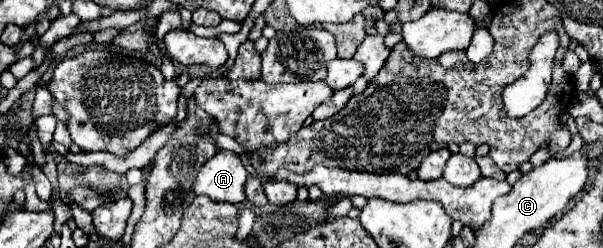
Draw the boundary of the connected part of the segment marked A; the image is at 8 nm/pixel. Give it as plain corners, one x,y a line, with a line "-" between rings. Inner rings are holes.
220,150
200,168
194,190
196,194
206,194
214,202
242,204
246,200
244,180
248,178
240,156
230,150

